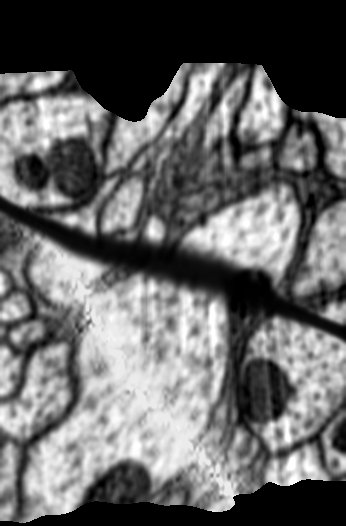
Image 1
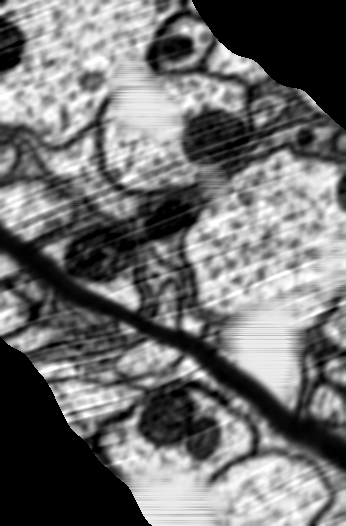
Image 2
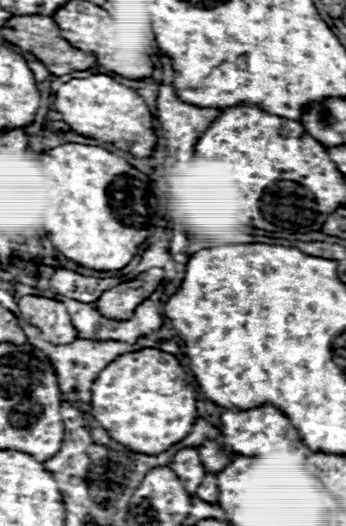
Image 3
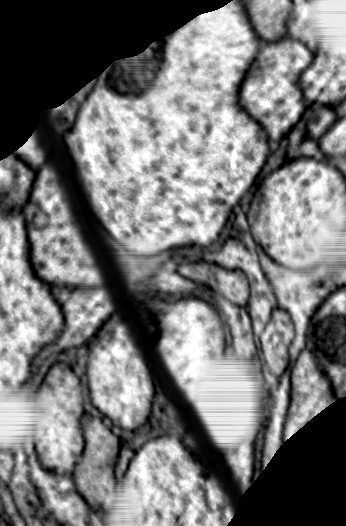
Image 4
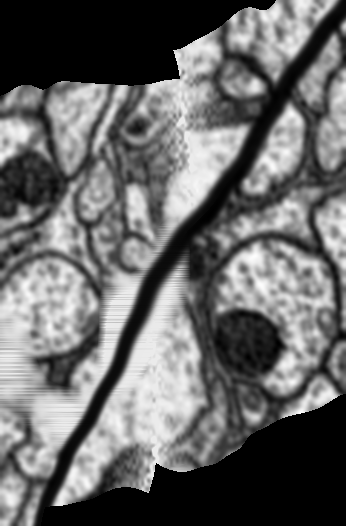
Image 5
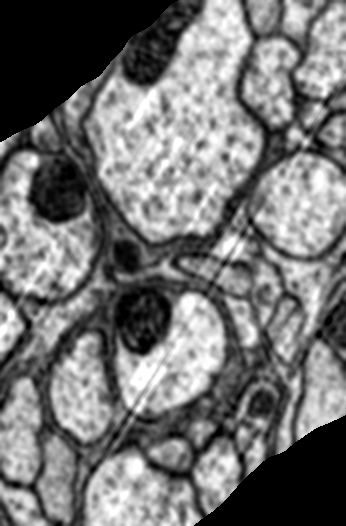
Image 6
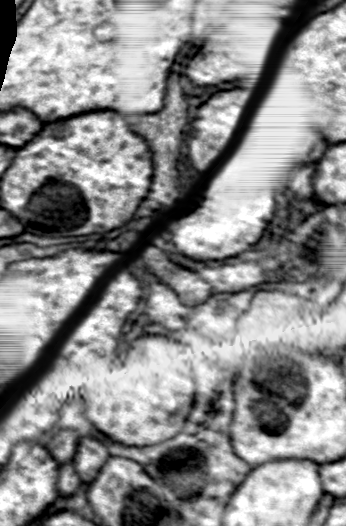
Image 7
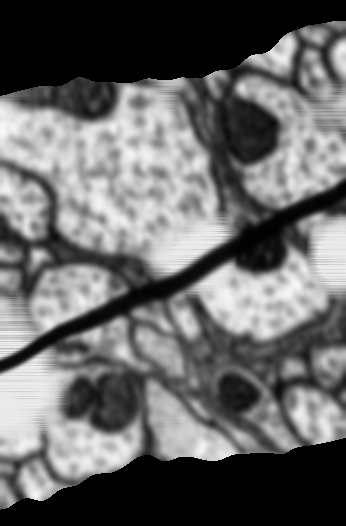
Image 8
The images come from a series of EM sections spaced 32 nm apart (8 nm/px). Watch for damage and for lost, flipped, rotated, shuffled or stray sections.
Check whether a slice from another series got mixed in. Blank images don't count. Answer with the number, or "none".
none

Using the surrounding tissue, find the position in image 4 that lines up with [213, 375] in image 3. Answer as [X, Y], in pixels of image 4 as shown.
[242, 170]

